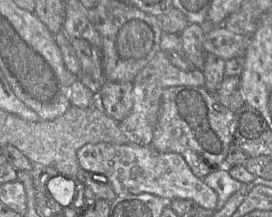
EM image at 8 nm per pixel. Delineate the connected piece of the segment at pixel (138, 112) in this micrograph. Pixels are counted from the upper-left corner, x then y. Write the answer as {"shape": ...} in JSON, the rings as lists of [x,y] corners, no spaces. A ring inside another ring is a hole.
{"shape":[[[160,50],[150,62],[138,73],[133,81],[133,107],[127,117],[121,120],[119,128],[125,134],[129,143],[151,145],[154,129],[158,121],[161,98],[165,89],[173,86],[205,86],[205,77],[201,69],[183,71],[173,65],[167,54]]]}

